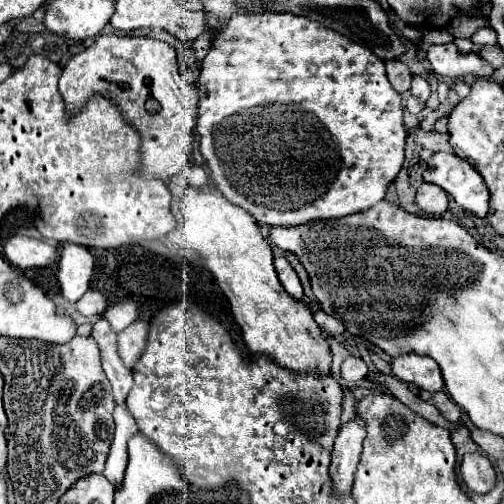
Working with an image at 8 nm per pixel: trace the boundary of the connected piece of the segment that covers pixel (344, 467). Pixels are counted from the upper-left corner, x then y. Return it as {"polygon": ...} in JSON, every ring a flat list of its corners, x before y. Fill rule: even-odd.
{"polygon":[[358,418,346,422,340,428,340,434,336,436,330,462,332,490,336,496,346,496,352,490,354,472,360,460,362,440,364,440,364,424]]}

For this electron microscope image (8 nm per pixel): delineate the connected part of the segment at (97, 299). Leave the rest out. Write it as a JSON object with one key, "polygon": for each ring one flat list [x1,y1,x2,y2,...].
{"polygon":[[88,290,78,302,76,302,76,310,82,316,96,316,102,314,106,310,106,300,98,290]]}

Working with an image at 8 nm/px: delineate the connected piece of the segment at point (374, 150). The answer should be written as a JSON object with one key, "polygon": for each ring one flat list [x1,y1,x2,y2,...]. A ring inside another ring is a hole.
{"polygon":[[234,14,228,24,216,32,210,52,200,66,200,100,198,100,198,134,200,134,200,152,208,162,212,172,212,182,224,194,226,200,244,208,260,224,268,226,302,226,312,220,328,220,336,216,348,216,354,212,364,212,378,204,388,184,398,176,404,162,404,144,406,128,402,124,402,98,392,88,386,78,384,60,380,60,372,50,354,44,350,38,312,22,310,18,300,18,294,14]]}

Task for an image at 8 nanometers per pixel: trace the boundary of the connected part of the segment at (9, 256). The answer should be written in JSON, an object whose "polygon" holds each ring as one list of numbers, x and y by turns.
{"polygon":[[10,236,4,246,6,260,16,268,44,268,58,260,56,246,28,236]]}

